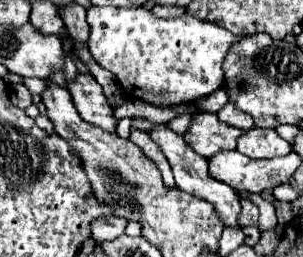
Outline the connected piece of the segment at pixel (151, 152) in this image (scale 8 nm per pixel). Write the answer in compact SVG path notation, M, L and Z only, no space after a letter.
M132 131L132 133L130 133L130 141L136 143L136 145L144 151L144 155L156 163L156 167L158 167L160 173L162 173L164 185L166 185L166 187L168 187L168 185L172 187L172 185L174 185L174 177L172 177L168 159L166 159L164 153L160 151L160 147L156 147L156 143L150 139L150 135L146 135L146 133L142 133L142 131Z

